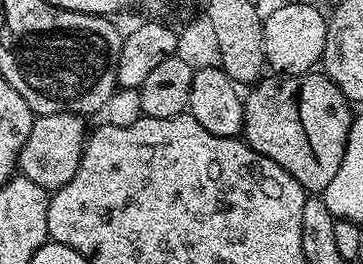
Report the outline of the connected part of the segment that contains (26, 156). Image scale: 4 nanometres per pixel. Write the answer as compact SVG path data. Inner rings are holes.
M46 113L37 116L20 151L19 176L30 179L30 183L38 183L38 187L49 191L55 191L70 183L84 150L84 121L85 118L78 113Z

